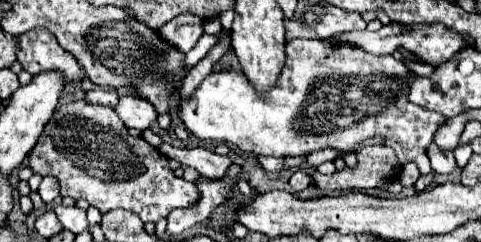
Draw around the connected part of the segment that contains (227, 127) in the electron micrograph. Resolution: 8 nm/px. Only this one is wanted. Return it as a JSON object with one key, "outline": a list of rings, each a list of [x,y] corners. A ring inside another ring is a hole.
{"outline":[[[289,40],[285,44],[285,66],[279,72],[279,78],[275,82],[275,86],[269,92],[259,92],[251,86],[251,82],[247,80],[247,76],[243,72],[235,72],[235,70],[221,70],[221,72],[211,72],[203,78],[203,82],[197,86],[197,90],[189,96],[189,98],[181,98],[179,102],[179,118],[181,122],[187,126],[189,132],[193,132],[197,138],[201,140],[217,140],[217,142],[229,142],[233,146],[237,146],[241,152],[247,154],[265,154],[265,156],[277,156],[277,158],[285,158],[285,156],[301,156],[301,154],[311,154],[315,150],[323,150],[323,148],[341,148],[341,150],[351,150],[353,144],[363,142],[365,138],[371,136],[383,136],[385,144],[391,146],[399,158],[401,164],[407,162],[415,162],[419,166],[422,175],[426,175],[432,171],[431,164],[425,156],[425,148],[429,142],[433,142],[433,136],[437,132],[437,128],[445,122],[445,118],[441,118],[441,114],[433,114],[429,110],[421,110],[419,106],[413,106],[407,100],[407,76],[411,74],[407,70],[407,66],[399,60],[395,60],[393,56],[375,56],[375,54],[367,54],[363,50],[351,50],[351,46],[339,46],[337,50],[333,50],[333,46],[325,46],[325,40]],[[309,104],[309,132],[303,132],[303,122],[301,122],[301,110]]]}

